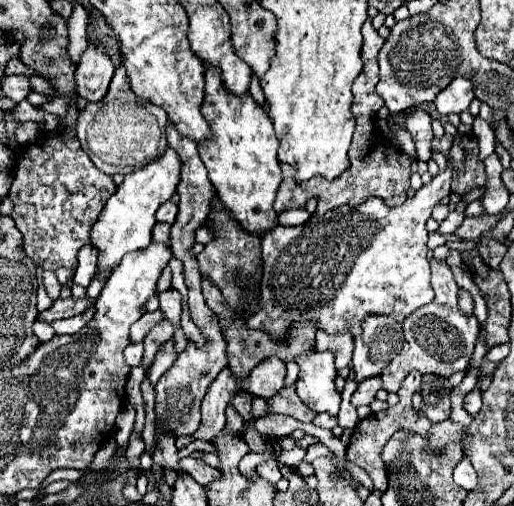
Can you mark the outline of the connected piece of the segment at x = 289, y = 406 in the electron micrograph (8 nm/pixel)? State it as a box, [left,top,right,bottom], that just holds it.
[269,384,315,422]

